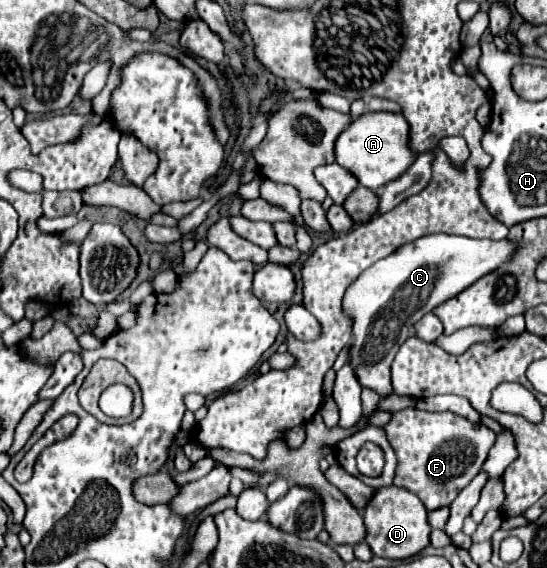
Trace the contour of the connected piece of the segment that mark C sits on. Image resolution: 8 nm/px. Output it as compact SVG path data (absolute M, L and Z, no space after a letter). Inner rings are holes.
M428 234L414 242L408 242L400 246L390 256L382 258L368 270L364 270L356 282L350 284L350 288L344 294L342 310L352 320L352 342L348 348L348 364L354 368L354 374L362 388L374 390L378 396L386 398L392 390L392 378L390 378L390 366L404 344L404 340L414 332L414 324L426 314L432 312L434 306L450 300L452 296L460 294L464 288L474 284L478 278L486 276L514 254L514 244L508 240L470 240L466 236L450 236L450 234Z

